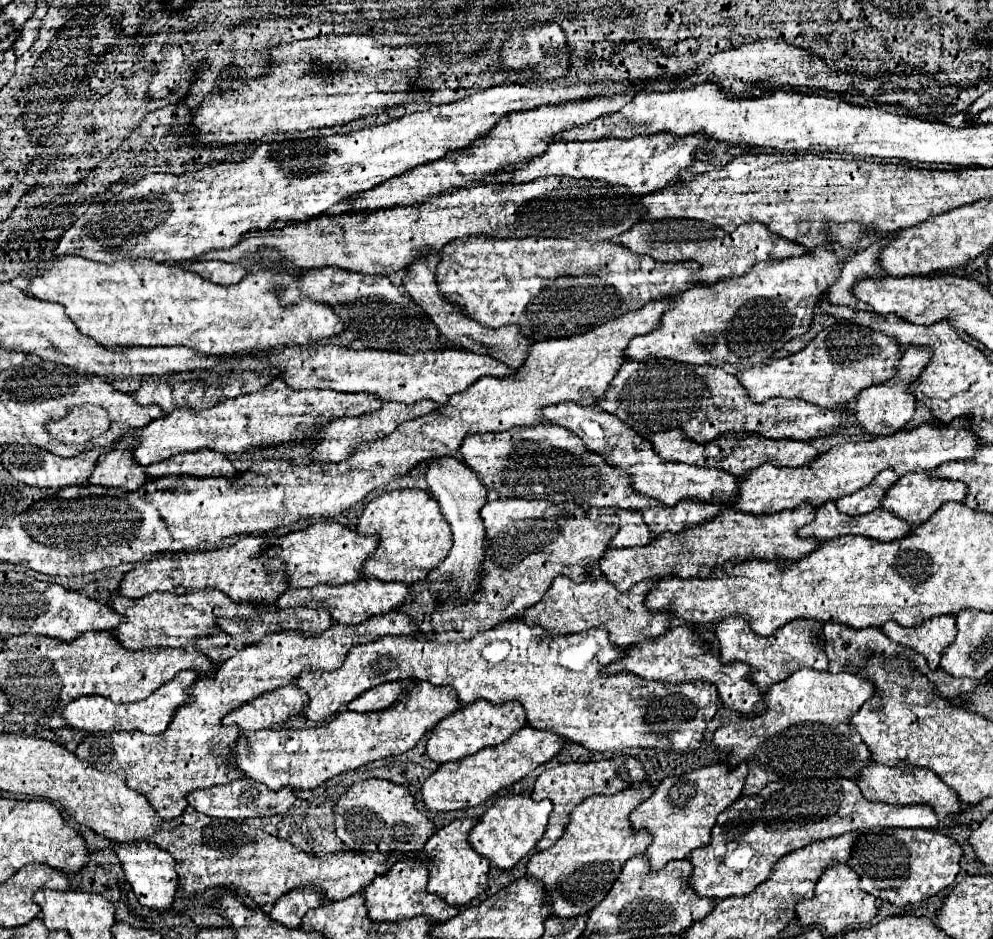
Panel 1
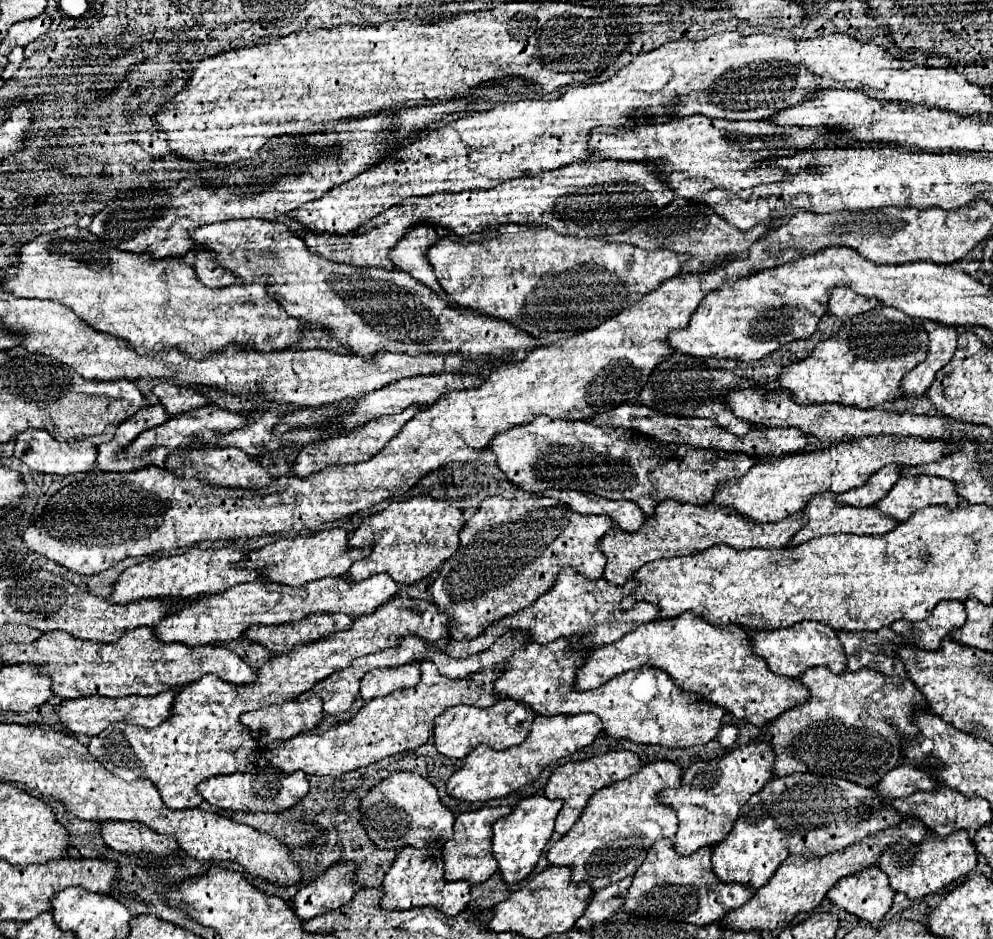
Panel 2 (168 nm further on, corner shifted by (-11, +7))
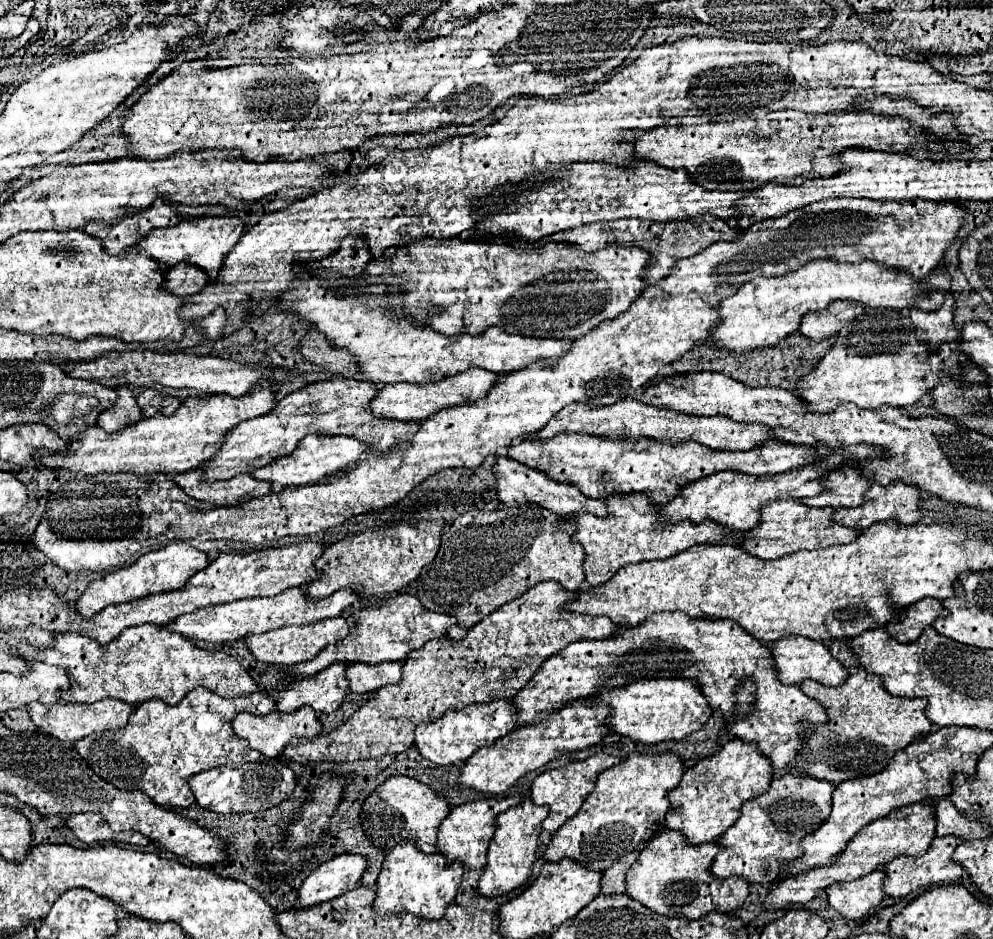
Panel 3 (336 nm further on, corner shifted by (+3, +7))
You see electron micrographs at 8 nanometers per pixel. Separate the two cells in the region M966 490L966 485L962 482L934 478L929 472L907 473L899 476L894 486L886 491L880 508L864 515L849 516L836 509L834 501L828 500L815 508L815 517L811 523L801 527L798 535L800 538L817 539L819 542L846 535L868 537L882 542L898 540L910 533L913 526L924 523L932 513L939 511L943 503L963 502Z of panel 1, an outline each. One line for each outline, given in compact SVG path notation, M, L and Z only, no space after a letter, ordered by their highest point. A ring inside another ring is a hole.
M929 472L907 473L899 476L894 486L886 491L880 508L897 515L900 520L904 519L907 523L911 523L911 526L918 526L924 523L924 520L927 520L932 513L939 511L943 503L963 502L966 490L966 485L962 482L934 478Z
M828 500L828 502L820 504L815 509L815 517L811 523L807 523L807 525L801 527L798 531L800 538L817 539L819 542L822 542L835 539L835 537L856 535L876 539L876 541L889 542L906 536L913 529L911 523L907 523L904 519L900 520L897 515L893 515L888 510L881 508L876 508L876 510L865 513L864 515L849 516L836 509L834 501Z

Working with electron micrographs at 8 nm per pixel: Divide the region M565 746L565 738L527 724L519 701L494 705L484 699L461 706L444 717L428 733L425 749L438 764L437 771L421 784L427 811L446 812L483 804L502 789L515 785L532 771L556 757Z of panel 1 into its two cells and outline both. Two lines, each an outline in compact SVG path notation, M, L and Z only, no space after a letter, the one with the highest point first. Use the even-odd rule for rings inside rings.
M484 699L473 701L469 705L462 705L434 726L425 741L426 753L438 765L458 761L468 755L475 755L481 749L506 743L510 736L521 731L526 724L524 707L519 701L508 701L501 705L494 705Z
M526 724L502 745L481 749L475 755L458 761L443 763L421 784L421 795L427 811L451 812L483 804L492 795L521 781L539 765L552 760L564 746L565 738L560 735Z

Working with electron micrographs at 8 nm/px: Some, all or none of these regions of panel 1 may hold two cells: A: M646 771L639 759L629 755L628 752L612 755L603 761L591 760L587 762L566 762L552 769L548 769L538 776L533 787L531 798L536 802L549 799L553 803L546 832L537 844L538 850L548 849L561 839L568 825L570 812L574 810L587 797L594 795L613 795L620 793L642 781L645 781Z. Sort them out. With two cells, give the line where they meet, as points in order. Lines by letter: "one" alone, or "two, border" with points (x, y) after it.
A: one

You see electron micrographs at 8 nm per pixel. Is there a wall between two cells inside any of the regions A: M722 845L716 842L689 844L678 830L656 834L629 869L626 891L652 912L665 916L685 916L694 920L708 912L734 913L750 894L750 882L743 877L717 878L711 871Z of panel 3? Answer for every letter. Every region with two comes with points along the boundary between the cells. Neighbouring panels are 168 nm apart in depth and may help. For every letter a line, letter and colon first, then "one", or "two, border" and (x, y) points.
A: one

